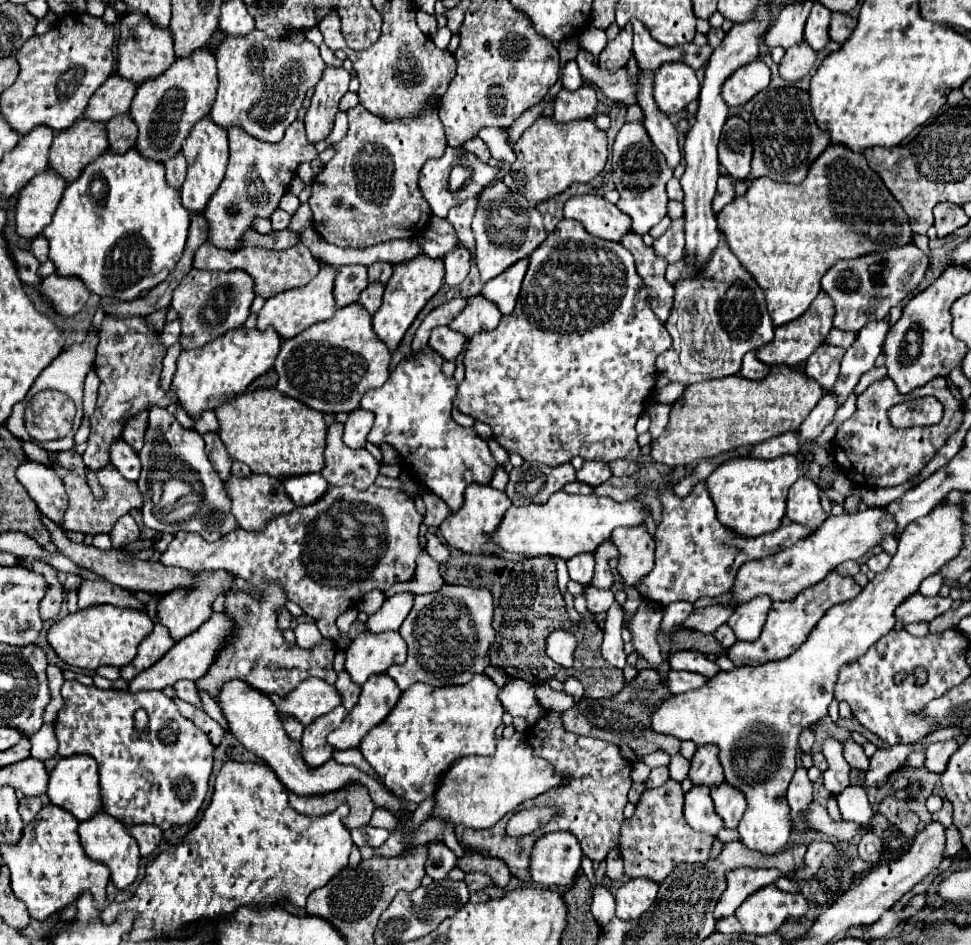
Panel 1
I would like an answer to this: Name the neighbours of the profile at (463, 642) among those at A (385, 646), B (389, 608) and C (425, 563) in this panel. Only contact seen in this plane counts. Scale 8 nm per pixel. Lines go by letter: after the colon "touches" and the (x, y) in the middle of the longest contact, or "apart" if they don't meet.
A: touches (406, 651)
B: touches (408, 614)
C: touches (430, 592)

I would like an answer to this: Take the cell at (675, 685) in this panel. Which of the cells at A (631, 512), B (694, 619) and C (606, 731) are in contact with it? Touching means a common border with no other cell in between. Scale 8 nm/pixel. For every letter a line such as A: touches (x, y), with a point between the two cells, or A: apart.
A: apart
B: apart
C: touches (666, 687)

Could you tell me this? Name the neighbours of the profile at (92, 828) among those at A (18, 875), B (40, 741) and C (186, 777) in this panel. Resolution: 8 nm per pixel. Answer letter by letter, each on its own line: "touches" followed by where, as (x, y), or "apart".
A: touches (89, 856)
B: apart
C: touches (115, 818)

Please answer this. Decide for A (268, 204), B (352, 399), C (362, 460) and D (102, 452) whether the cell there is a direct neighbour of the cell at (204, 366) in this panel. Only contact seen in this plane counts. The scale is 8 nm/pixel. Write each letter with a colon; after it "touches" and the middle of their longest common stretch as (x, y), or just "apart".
A: apart
B: touches (277, 353)
C: apart
D: touches (174, 393)

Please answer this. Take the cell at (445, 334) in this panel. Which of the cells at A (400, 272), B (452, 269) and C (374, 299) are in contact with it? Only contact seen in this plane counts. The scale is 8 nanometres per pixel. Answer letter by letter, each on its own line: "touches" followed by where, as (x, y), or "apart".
A: apart
B: apart
C: apart

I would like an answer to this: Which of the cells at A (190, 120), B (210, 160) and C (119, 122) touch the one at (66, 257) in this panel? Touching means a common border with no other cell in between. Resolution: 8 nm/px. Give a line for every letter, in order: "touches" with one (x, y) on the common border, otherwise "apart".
A: touches (147, 158)
B: touches (182, 204)
C: touches (120, 153)

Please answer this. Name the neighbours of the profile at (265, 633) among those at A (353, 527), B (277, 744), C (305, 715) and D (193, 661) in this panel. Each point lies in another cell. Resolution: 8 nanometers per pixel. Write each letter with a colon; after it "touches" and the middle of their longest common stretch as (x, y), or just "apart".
A: touches (272, 583)
B: touches (246, 683)
C: touches (301, 682)
D: touches (221, 643)

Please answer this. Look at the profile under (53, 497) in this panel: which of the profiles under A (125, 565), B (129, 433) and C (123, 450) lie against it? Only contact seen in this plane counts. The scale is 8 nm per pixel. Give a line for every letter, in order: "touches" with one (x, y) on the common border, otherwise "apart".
A: touches (51, 520)
B: apart
C: apart

